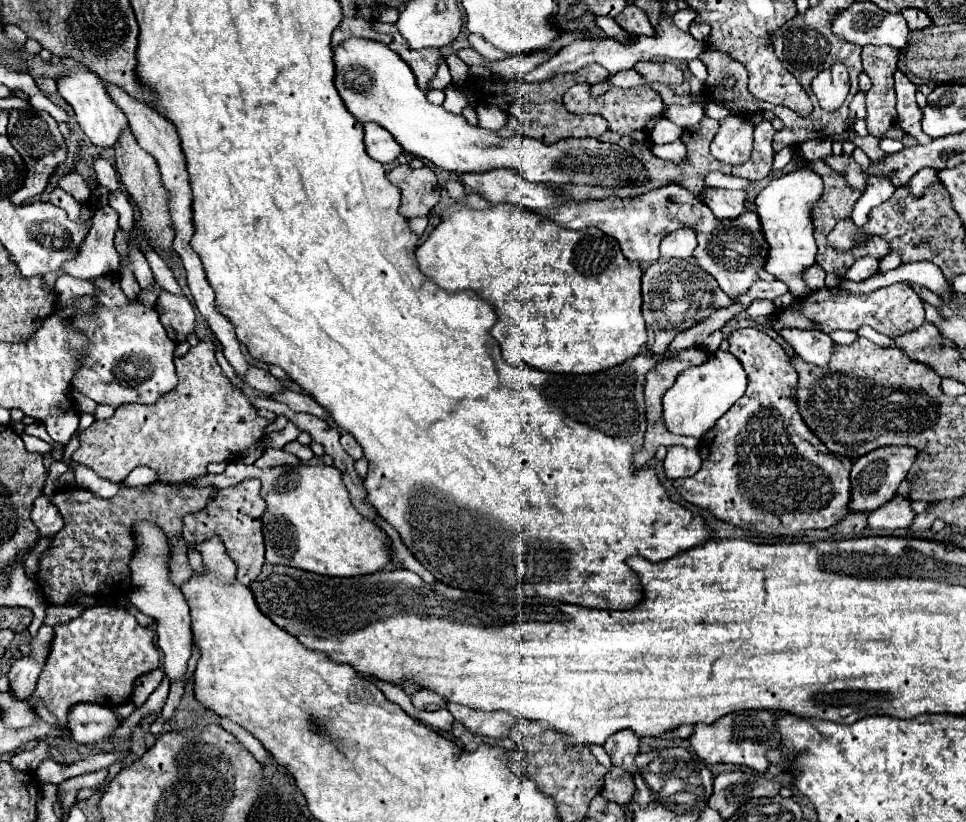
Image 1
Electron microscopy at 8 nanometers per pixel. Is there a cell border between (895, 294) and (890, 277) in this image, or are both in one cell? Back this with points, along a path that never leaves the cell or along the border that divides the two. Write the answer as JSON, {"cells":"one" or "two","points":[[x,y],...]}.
{"cells":"two","points":[[854,292],[854,294],[869,294],[869,292],[875,292],[875,290],[880,290],[881,288],[887,288],[891,284],[899,282],[908,283]]}

